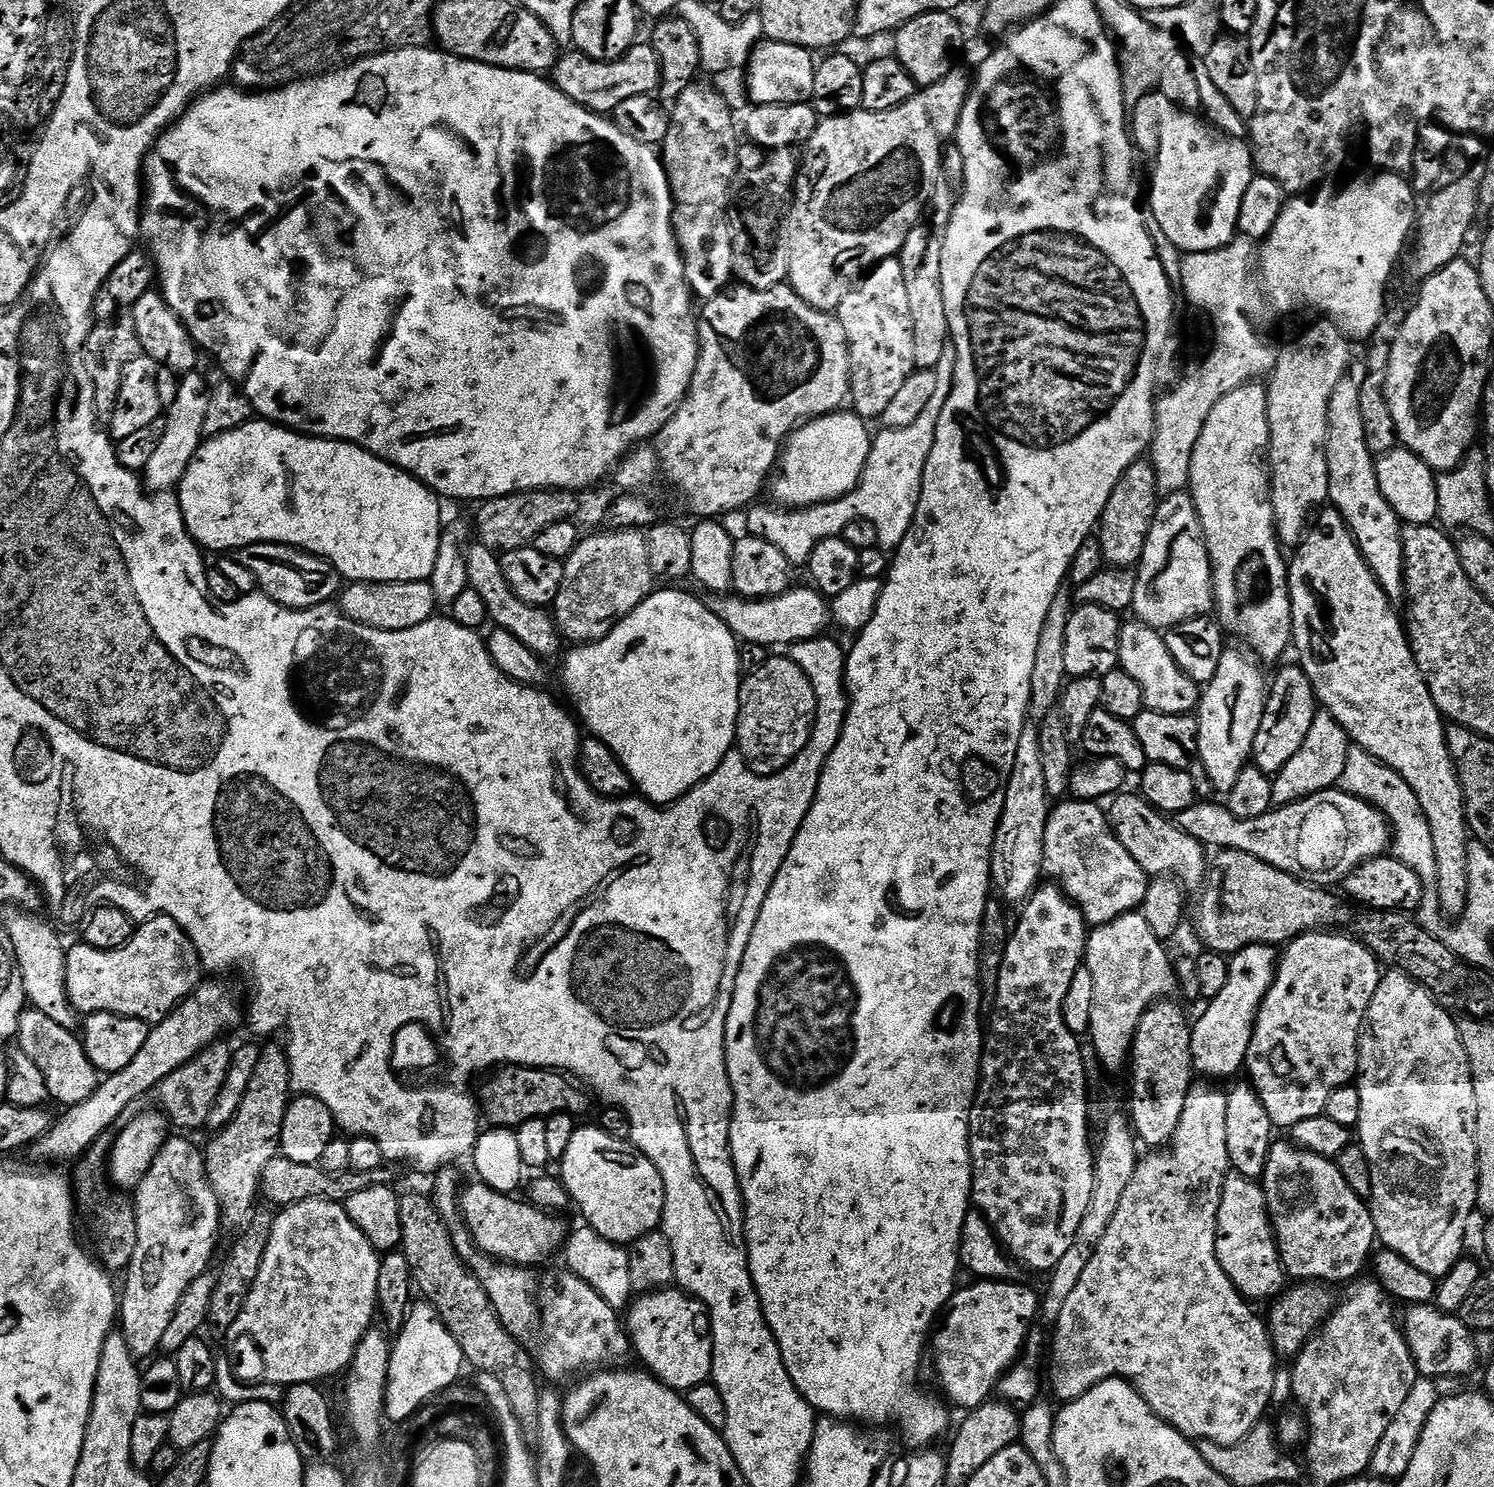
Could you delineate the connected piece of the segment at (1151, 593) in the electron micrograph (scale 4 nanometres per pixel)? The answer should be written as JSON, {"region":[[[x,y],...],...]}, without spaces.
{"region":[[[1187,491],[1173,492],[1159,501],[1160,517],[1152,521],[1136,575],[1131,611],[1141,624],[1167,630],[1187,620],[1208,616],[1214,608],[1212,563],[1196,507]]]}

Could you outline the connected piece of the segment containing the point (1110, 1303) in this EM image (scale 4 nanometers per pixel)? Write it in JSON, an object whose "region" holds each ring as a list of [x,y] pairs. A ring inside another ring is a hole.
{"region":[[[1196,1082],[1186,1094],[1186,1106],[1182,1106],[1182,1118],[1178,1121],[1178,1130],[1172,1136],[1170,1150],[1156,1150],[1148,1157],[1141,1159],[1130,1178],[1130,1186],[1126,1186],[1126,1194],[1122,1194],[1122,1203],[1114,1214],[1114,1222],[1106,1226],[1106,1234],[1096,1243],[1094,1254],[1082,1270],[1082,1278],[1078,1278],[1078,1286],[1074,1286],[1074,1294],[1066,1298],[1066,1306],[1062,1306],[1062,1314],[1054,1322],[1056,1333],[1052,1336],[1052,1388],[1060,1402],[1069,1402],[1082,1398],[1093,1384],[1102,1380],[1123,1378],[1133,1386],[1141,1386],[1148,1376],[1172,1376],[1172,1408],[1159,1409],[1160,1419],[1168,1421],[1172,1427],[1193,1442],[1219,1444],[1222,1448],[1232,1448],[1241,1444],[1252,1433],[1253,1428],[1265,1419],[1264,1411],[1276,1392],[1276,1349],[1272,1347],[1272,1337],[1263,1319],[1256,1317],[1251,1303],[1245,1300],[1230,1278],[1222,1270],[1216,1257],[1216,1227],[1218,1226],[1218,1206],[1222,1202],[1222,1186],[1230,1171],[1228,1151],[1226,1150],[1226,1102],[1228,1092],[1219,1092],[1211,1088],[1211,1083]]]}

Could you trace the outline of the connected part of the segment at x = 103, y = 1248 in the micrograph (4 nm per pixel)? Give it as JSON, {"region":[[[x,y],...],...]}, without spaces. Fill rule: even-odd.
{"region":[[[111,1133],[103,1135],[80,1158],[76,1166],[78,1167],[76,1176],[74,1175],[74,1195],[81,1209],[90,1208],[98,1248],[96,1252],[101,1264],[109,1273],[117,1274],[116,1272],[121,1273],[132,1264],[137,1249],[137,1216],[135,1203],[131,1199],[112,1200],[108,1159],[113,1143],[114,1138]]]}

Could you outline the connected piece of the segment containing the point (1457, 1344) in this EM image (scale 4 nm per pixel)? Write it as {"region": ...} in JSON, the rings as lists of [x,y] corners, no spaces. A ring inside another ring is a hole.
{"region":[[[1418,1304],[1407,1309],[1408,1313],[1403,1313],[1402,1327],[1404,1337],[1408,1339],[1408,1344],[1412,1348],[1412,1357],[1416,1363],[1416,1371],[1424,1378],[1437,1378],[1436,1376],[1468,1376],[1476,1368],[1478,1355],[1476,1341],[1473,1333],[1462,1323],[1459,1315],[1445,1314],[1435,1306]]]}

